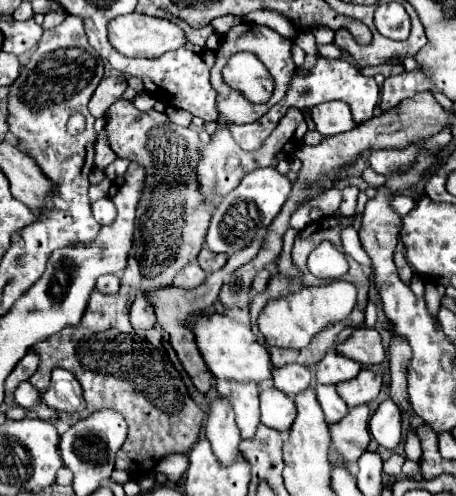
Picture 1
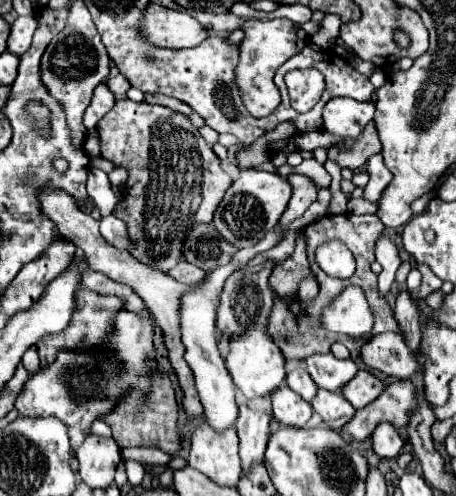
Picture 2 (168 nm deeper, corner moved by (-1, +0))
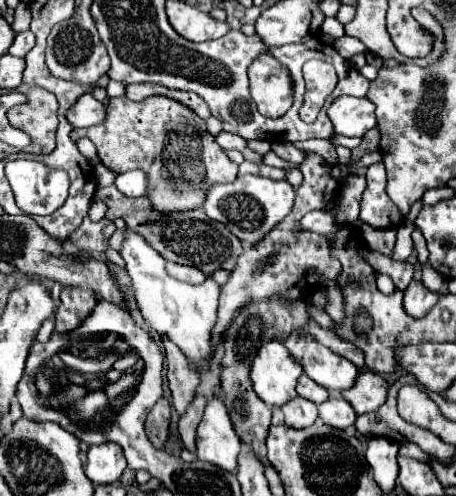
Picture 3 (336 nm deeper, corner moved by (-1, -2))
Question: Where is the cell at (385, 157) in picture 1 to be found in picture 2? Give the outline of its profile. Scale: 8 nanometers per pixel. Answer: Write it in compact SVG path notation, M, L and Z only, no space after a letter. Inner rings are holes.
M375 154L369 158L367 162L367 172L371 176L369 184L365 186L365 192L363 192L363 198L371 200L371 202L377 202L381 192L387 188L387 184L393 180L393 174L387 170L385 162L383 162L383 156L381 154Z

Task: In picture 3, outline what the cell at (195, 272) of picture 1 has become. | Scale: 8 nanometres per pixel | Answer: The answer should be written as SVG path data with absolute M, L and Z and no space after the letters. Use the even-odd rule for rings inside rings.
M167 262L167 270L169 270L169 276L183 280L183 282L189 282L189 284L201 284L205 280L205 274L201 270L197 270L195 266L183 266L183 264Z

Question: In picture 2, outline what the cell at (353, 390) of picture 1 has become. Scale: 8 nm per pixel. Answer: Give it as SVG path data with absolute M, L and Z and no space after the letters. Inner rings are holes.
M359 370L357 376L341 388L341 394L349 400L353 408L363 408L373 402L383 392L383 388L383 382L375 374L371 374L369 370Z

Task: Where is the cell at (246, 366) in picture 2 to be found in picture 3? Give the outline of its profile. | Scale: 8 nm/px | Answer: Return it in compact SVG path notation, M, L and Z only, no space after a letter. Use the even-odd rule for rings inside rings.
M267 342L251 366L251 380L257 396L269 406L283 406L297 396L295 386L303 366L289 354L283 342Z

